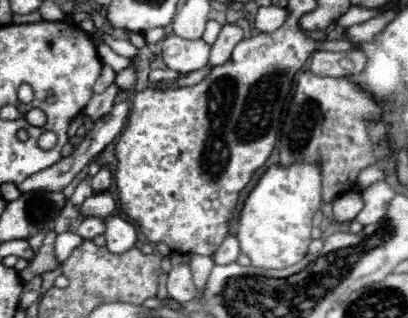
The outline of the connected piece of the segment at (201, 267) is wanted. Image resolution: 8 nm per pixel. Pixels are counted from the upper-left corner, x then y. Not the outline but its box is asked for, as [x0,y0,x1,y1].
[190,255,214,291]

